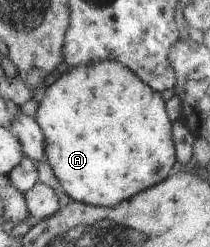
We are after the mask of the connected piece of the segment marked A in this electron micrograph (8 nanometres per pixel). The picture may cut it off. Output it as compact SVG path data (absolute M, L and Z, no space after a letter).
M101 60L93 63L86 63L75 66L72 70L62 73L60 77L44 89L40 98L37 98L39 107L33 117L40 125L45 138L45 156L50 168L54 171L56 178L58 178L62 192L68 194L70 199L86 203L87 205L113 207L119 202L125 201L127 198L132 198L135 194L162 182L168 178L174 162L175 146L173 143L172 125L165 109L165 102L162 99L162 93L150 88L148 84L142 82L133 70L126 68L123 64L113 60Z

